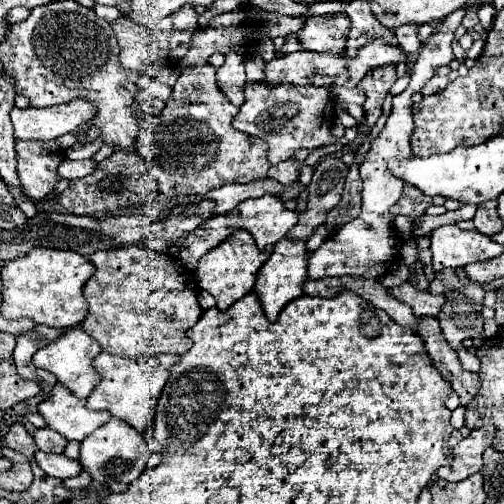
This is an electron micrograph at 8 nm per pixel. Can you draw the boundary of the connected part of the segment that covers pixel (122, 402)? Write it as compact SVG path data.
M98 353L92 361L92 367L98 371L100 383L86 399L86 407L94 411L106 409L110 415L124 419L138 433L146 433L152 421L152 411L160 397L160 391L168 381L168 367L174 365L178 359L180 359L178 355L158 355L158 357L142 355L136 359L124 359L112 353Z

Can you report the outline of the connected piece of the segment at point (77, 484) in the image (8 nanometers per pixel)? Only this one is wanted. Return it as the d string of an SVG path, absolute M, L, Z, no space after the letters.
M82 471L78 477L66 479L66 481L64 481L64 487L66 487L66 489L84 489L84 487L88 487L90 481L92 481L92 477L90 477L86 471Z

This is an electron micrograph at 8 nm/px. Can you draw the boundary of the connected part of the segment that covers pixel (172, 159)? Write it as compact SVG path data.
M192 67L178 77L172 89L172 97L166 101L164 111L160 115L148 117L136 139L136 149L148 161L150 173L156 177L160 185L160 193L168 197L208 193L210 189L218 189L226 183L250 183L254 179L268 177L268 169L272 167L266 159L268 145L260 137L236 131L232 127L234 115L236 107L216 87L216 67Z

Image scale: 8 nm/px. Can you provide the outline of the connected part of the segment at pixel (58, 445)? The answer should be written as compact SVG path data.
M48 427L38 429L38 431L34 433L34 441L36 441L38 449L50 451L50 453L62 453L64 447L66 447L66 443L68 443L60 433L56 433L56 431L48 429Z

